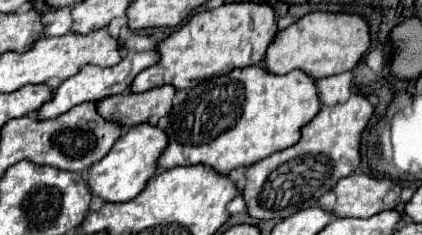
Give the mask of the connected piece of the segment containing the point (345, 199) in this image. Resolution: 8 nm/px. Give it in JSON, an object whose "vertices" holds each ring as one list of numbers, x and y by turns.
{"vertices":[[350,174,346,178,340,178,332,192,336,194,336,204,332,208,332,214,338,218,370,218,378,212,392,210,400,202,400,186,392,180,376,180,368,174]]}

